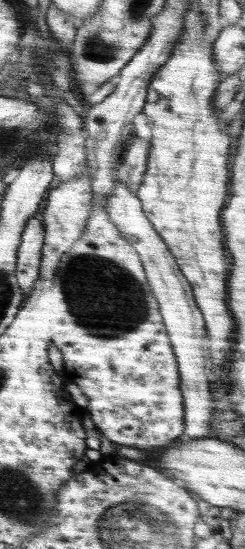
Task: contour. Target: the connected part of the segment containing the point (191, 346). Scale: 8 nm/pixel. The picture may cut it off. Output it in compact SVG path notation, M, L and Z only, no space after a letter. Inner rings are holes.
M117 180L114 190L106 200L105 209L110 221L118 228L122 237L128 240L138 253L152 294L158 301L170 344L174 348L173 352L178 362L178 370L180 370L180 390L184 398L184 430L182 430L180 440L190 442L196 438L206 438L210 434L212 396L210 396L210 382L206 378L206 360L204 360L204 348L202 348L202 340L206 336L204 320L192 296L192 287L186 282L186 277L178 268L166 243L146 218L140 199L121 183Z

